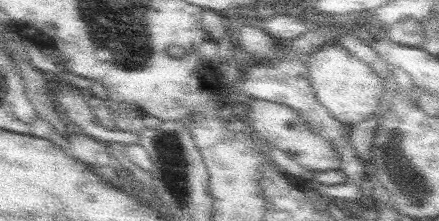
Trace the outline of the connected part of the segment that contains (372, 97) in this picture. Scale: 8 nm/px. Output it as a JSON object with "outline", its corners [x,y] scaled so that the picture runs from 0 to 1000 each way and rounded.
{"outline":[[[768,190],[745,195],[724,231],[697,253],[704,299],[706,371],[720,443],[774,548],[788,566],[811,566],[861,516],[861,475],[879,425],[870,362],[838,290],[802,253],[797,235],[770,208]]]}

